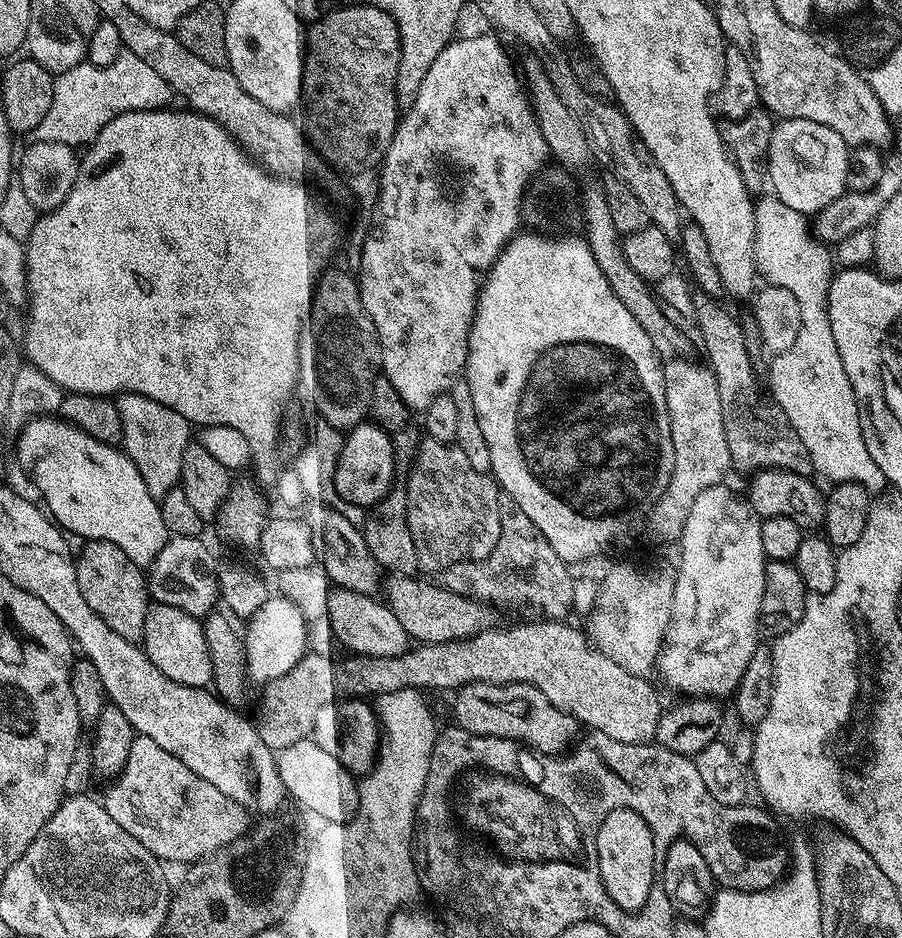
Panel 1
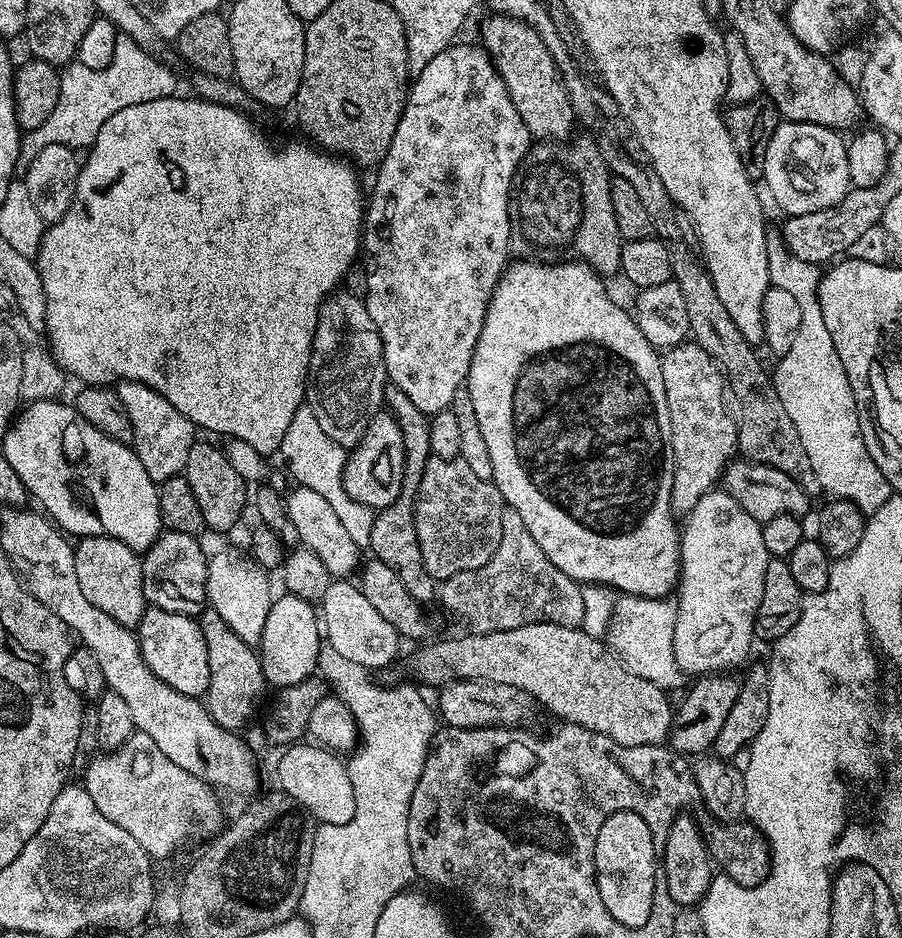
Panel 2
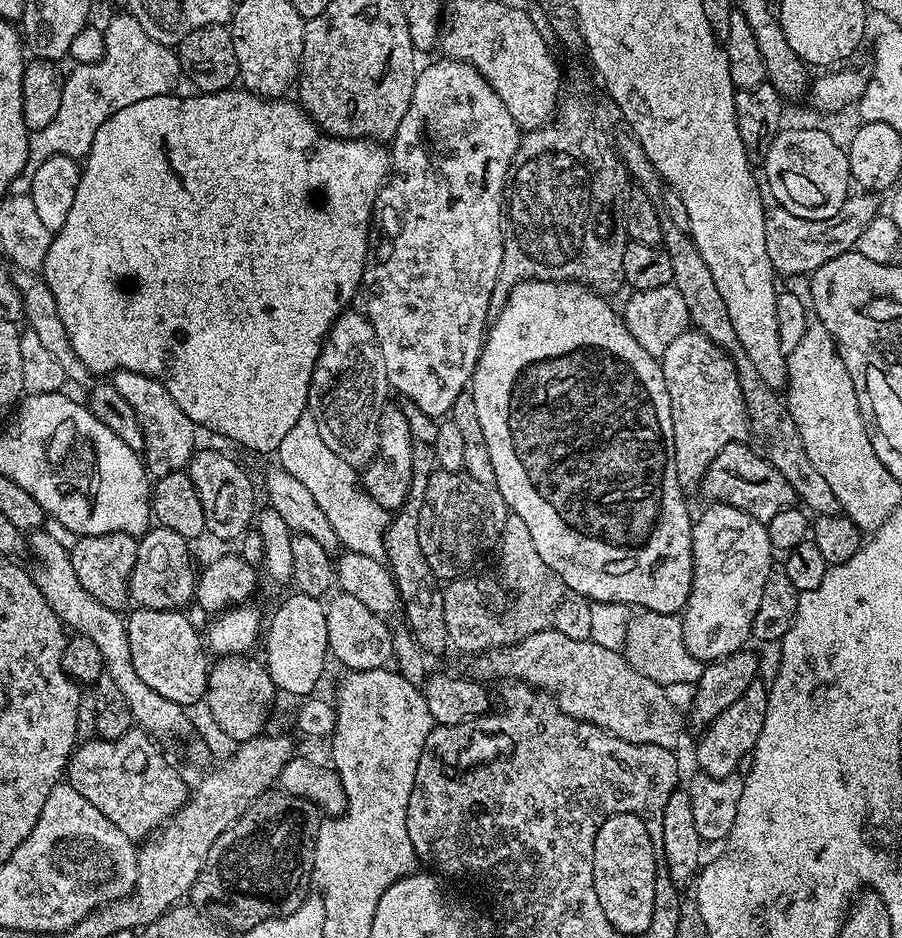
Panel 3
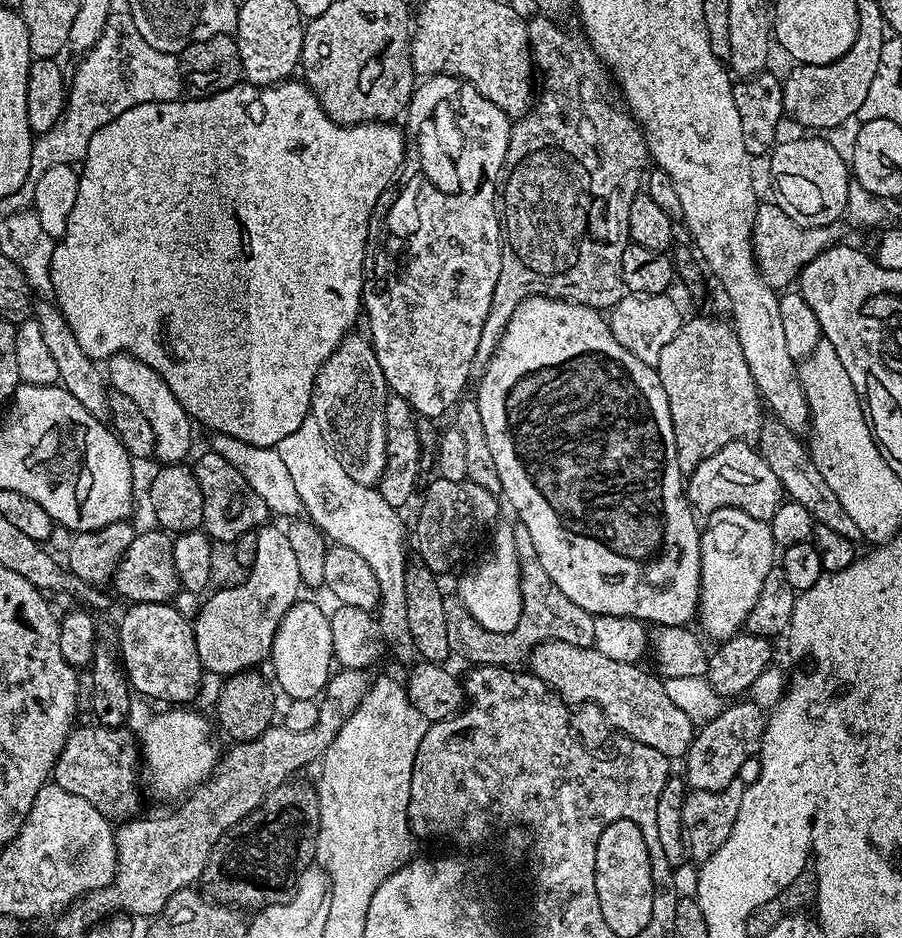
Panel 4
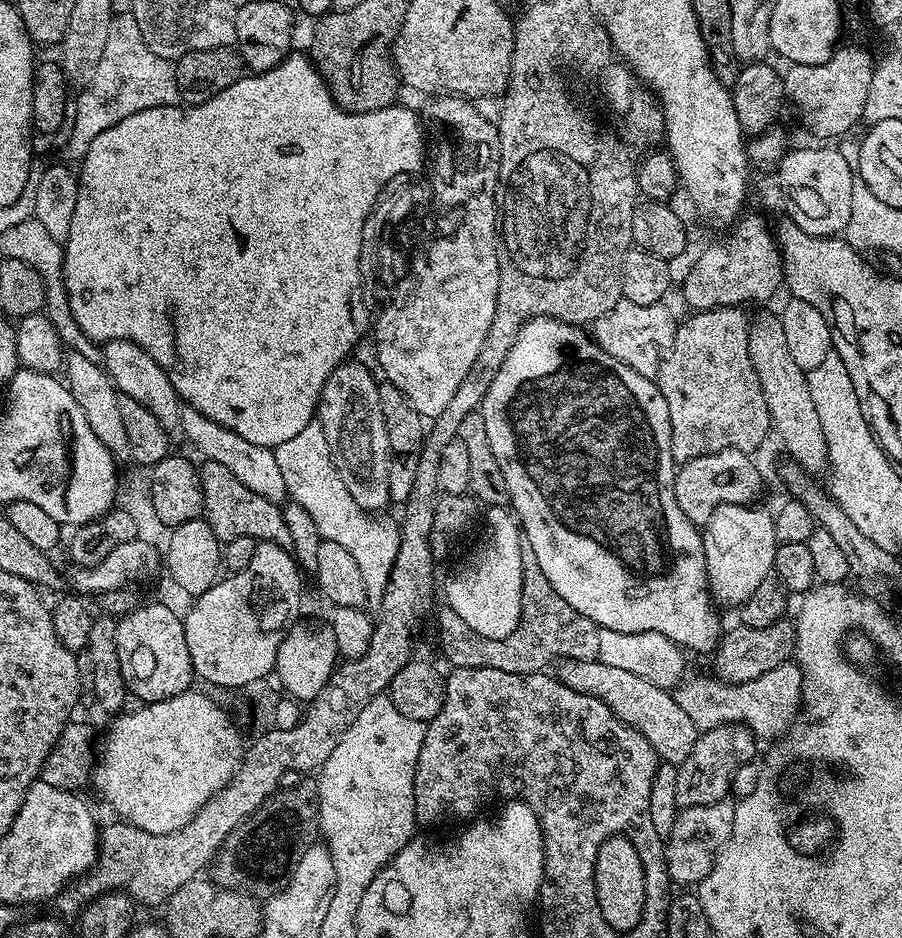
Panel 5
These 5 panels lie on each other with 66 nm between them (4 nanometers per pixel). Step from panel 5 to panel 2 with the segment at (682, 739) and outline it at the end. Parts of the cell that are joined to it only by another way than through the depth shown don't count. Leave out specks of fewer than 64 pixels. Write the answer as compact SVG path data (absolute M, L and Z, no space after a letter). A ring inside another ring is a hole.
M527 624L526 626L518 626L514 630L502 630L501 632L483 632L477 634L464 634L461 640L436 640L433 644L424 642L419 645L420 648L408 660L408 668L417 676L415 679L421 685L429 684L433 690L439 689L446 684L452 684L456 680L485 680L486 682L502 682L502 686L518 686L525 694L532 697L537 705L540 704L544 708L549 708L557 717L557 721L565 724L577 724L578 726L586 726L586 730L597 732L598 734L606 734L606 738L610 738L614 742L618 742L622 746L640 746L664 744L667 741L669 727L672 725L673 707L668 702L667 693L658 689L654 684L639 678L636 674L632 674L630 670L626 670L624 663L616 657L615 652L603 639L591 637L590 634L583 632L582 628L567 628L566 626L558 626L557 624Z

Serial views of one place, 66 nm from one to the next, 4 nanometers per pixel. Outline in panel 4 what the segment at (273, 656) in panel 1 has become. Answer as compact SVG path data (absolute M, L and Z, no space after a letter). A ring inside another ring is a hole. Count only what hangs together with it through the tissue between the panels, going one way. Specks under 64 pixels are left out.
M301 599L292 605L277 628L274 645L276 680L284 687L285 697L316 698L323 693L325 683L334 672L331 646L331 622L326 612Z

